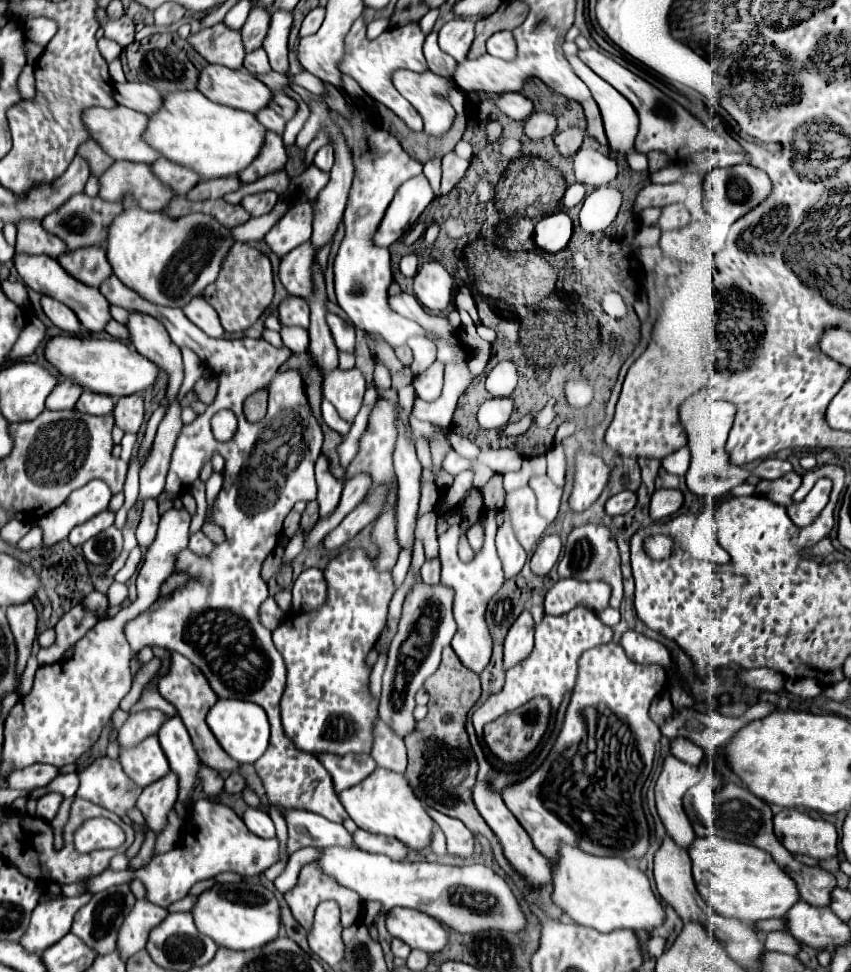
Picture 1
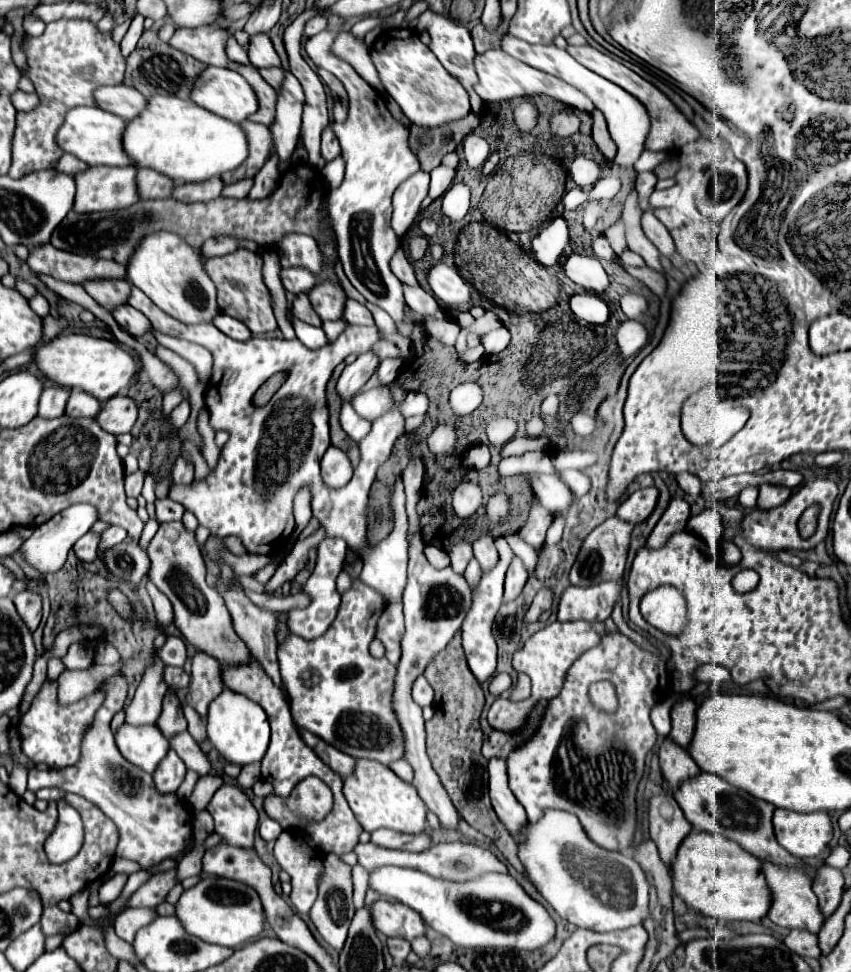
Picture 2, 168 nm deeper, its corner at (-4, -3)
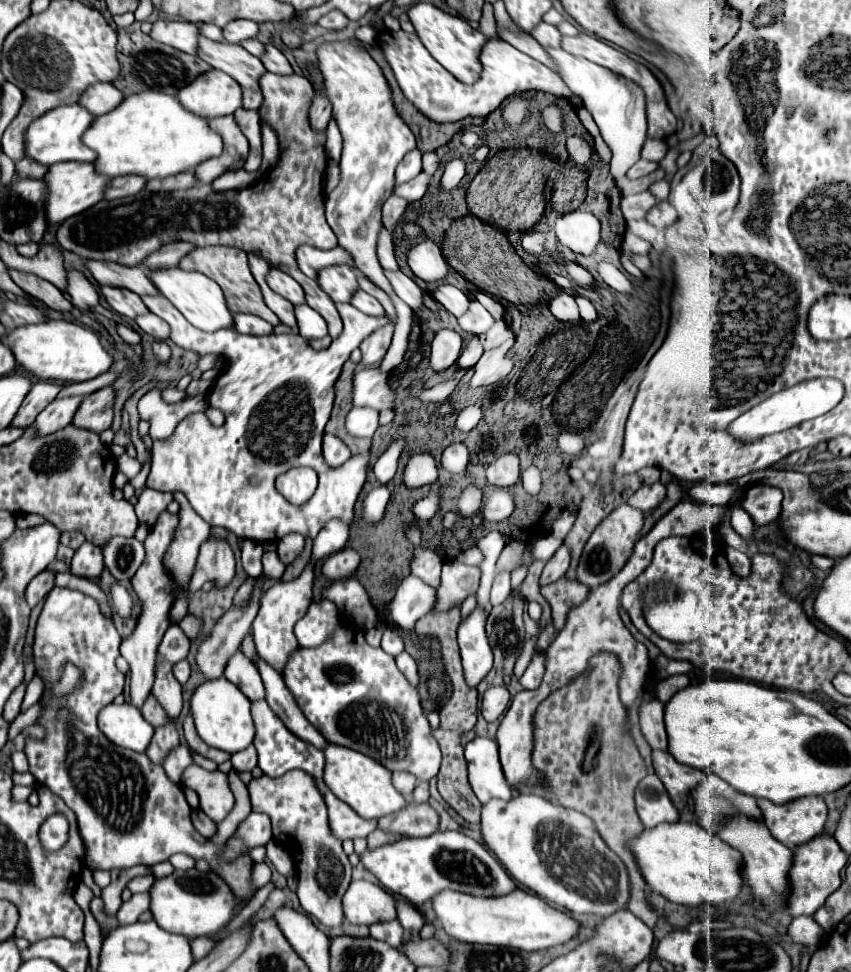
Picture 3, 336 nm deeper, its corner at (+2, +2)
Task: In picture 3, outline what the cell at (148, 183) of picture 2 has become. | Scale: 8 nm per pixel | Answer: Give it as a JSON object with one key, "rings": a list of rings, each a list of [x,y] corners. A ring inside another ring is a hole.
{"rings":[[[123,175],[109,181],[109,189],[105,193],[105,199],[117,199],[117,197],[129,197],[137,195],[147,185],[147,179],[141,175]]]}

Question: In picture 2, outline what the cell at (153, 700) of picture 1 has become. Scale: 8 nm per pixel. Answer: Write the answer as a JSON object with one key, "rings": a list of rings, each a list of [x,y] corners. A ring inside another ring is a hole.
{"rings":[[[185,704],[185,718],[187,718],[187,722],[189,722],[189,734],[201,744],[201,742],[207,738],[203,718],[201,718],[191,706],[187,706],[187,704]]]}

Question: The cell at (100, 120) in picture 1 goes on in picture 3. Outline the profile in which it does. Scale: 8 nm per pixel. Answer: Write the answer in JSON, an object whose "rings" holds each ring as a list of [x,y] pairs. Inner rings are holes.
{"rings":[[[65,105],[45,113],[45,117],[39,117],[25,133],[25,155],[37,159],[43,165],[55,165],[59,161],[93,163],[97,159],[97,153],[83,143],[83,133],[95,123],[95,119],[97,115],[89,113],[85,107],[81,109],[81,105]]]}

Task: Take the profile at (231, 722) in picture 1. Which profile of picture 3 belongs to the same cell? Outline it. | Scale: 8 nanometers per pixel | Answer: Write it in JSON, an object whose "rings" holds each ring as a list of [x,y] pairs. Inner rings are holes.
{"rings":[[[225,677],[201,683],[189,701],[189,709],[195,719],[199,737],[209,745],[227,753],[237,753],[247,749],[255,739],[255,723],[251,717],[251,701]]]}

